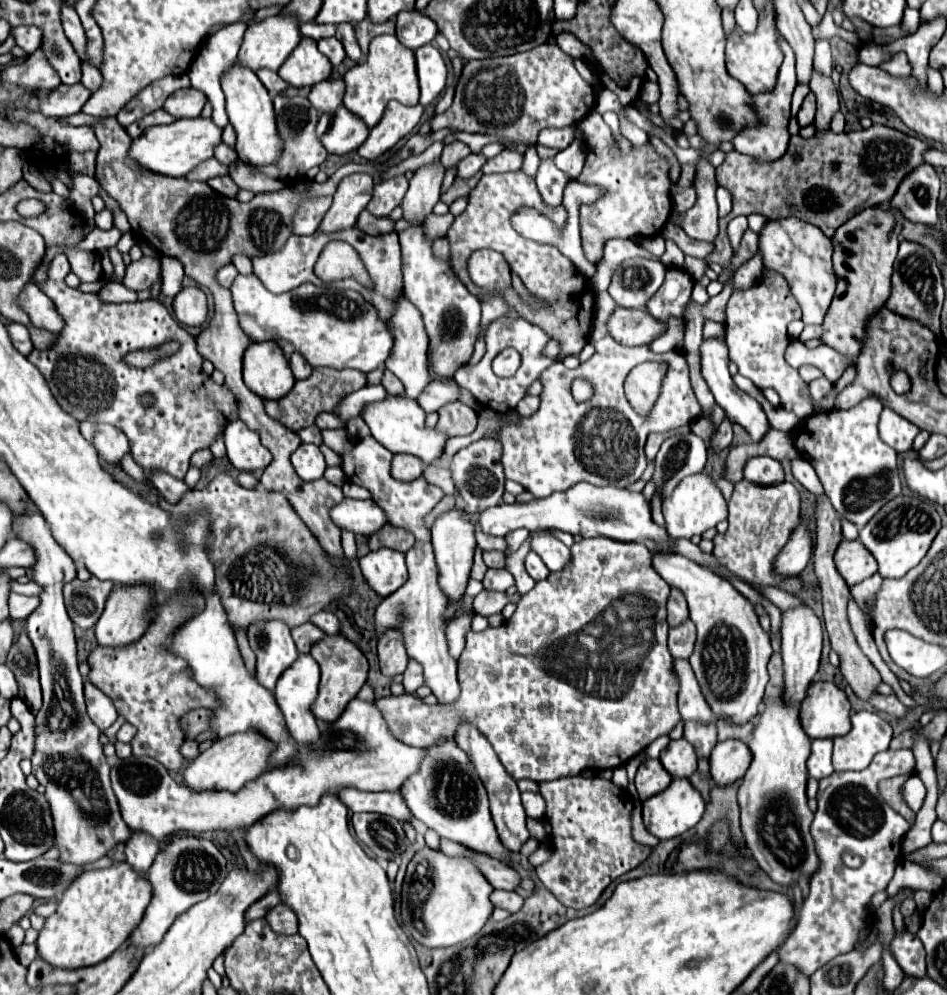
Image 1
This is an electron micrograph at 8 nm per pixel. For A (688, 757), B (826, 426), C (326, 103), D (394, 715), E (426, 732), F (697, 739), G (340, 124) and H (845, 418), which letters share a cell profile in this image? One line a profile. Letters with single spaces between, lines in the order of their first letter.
A
B H
C
D E
F
G

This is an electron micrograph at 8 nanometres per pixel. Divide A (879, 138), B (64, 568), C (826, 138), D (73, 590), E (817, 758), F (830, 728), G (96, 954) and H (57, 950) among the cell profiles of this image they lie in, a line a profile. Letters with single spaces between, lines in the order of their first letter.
A C
B
D
E
F
G H

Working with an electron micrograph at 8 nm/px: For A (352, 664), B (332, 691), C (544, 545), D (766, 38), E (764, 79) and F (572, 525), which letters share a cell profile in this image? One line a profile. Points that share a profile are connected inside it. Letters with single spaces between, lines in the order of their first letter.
A B
C
D E
F

